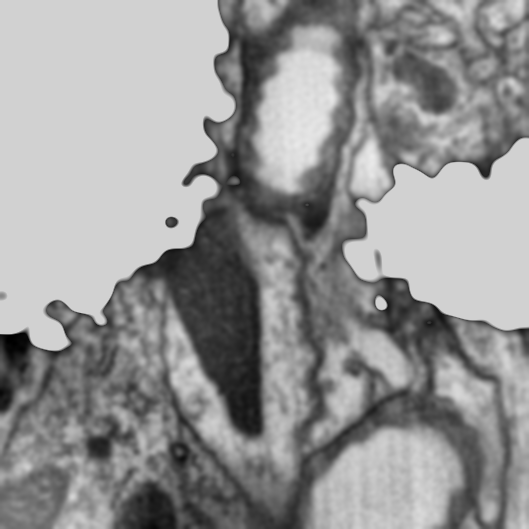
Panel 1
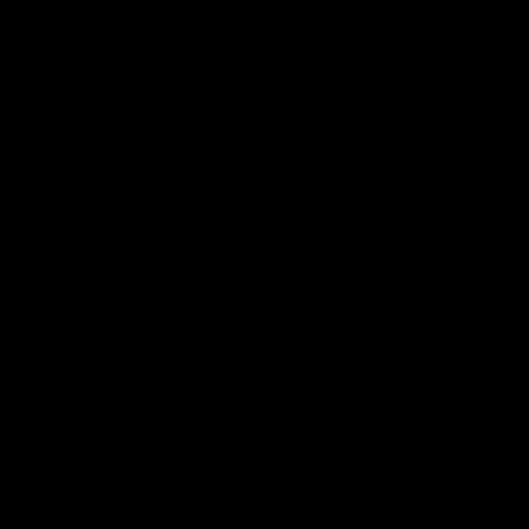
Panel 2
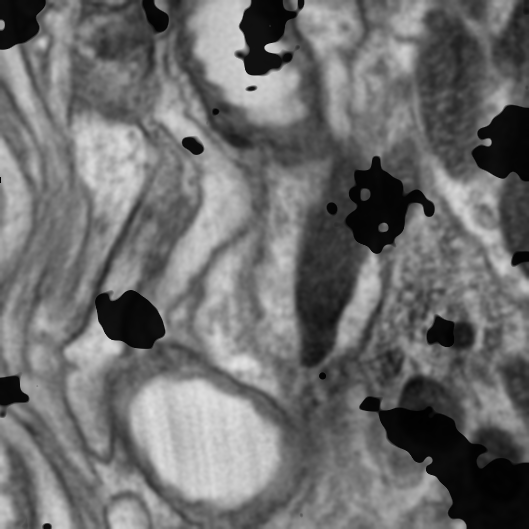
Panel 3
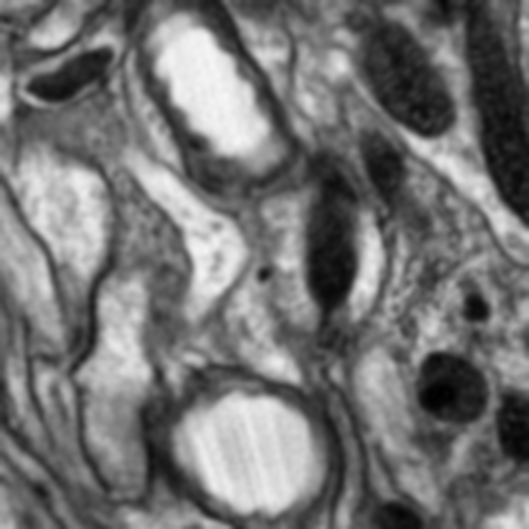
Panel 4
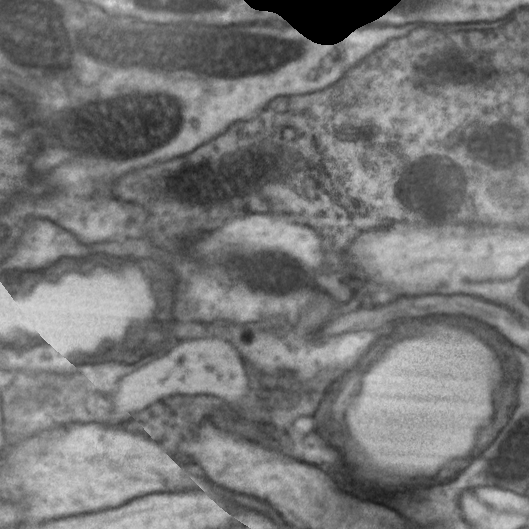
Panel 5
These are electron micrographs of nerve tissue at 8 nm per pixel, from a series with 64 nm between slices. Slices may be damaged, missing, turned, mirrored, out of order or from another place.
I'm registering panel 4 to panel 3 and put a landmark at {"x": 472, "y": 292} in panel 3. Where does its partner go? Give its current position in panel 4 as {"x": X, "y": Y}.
{"x": 477, "y": 258}

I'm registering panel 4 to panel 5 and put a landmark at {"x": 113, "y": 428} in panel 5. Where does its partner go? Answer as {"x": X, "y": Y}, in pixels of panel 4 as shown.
{"x": 106, "y": 204}

